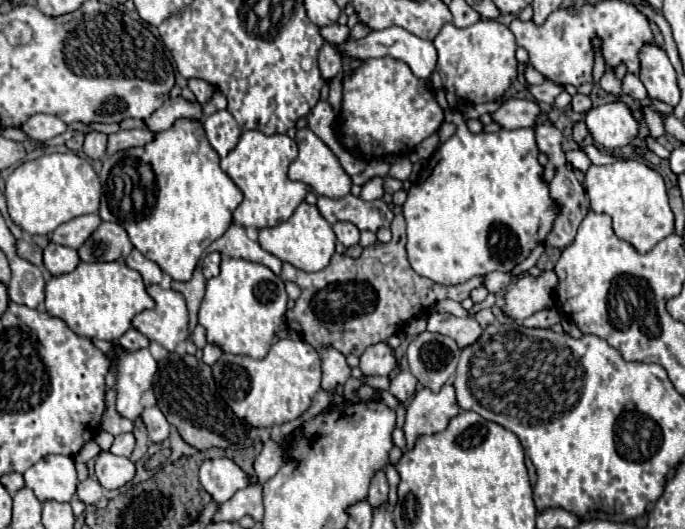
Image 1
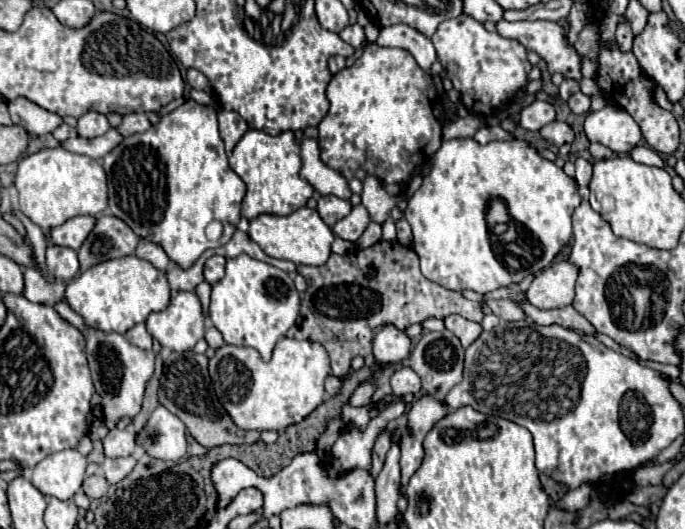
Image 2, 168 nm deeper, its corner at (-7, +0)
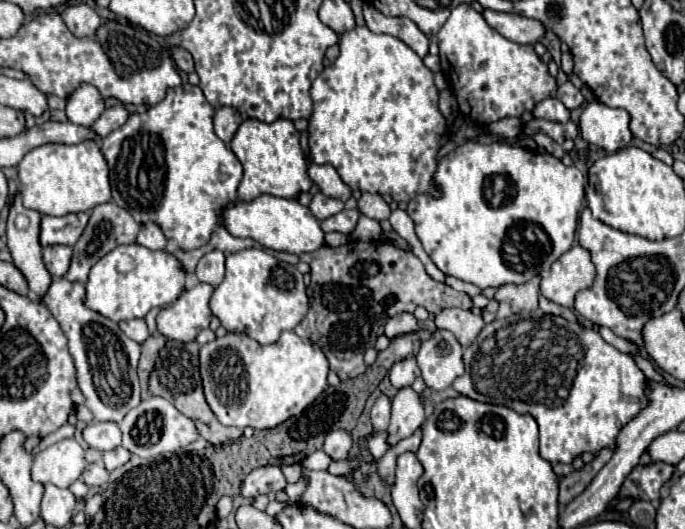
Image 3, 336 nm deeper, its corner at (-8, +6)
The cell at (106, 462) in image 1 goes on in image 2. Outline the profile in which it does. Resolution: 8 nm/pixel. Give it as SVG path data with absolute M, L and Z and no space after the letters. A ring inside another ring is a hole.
M123 457L123 459L105 459L103 461L103 475L109 483L119 483L125 479L133 467L135 467L135 457Z

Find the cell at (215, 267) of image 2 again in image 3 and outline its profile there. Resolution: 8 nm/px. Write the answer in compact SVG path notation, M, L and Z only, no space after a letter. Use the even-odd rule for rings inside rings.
M210 251L210 253L206 253L198 261L196 277L198 277L198 281L216 287L224 279L224 253L222 251Z

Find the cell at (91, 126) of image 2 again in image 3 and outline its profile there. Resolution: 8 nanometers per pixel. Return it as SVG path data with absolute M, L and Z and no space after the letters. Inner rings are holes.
M80 85L66 103L66 115L76 125L94 125L96 117L104 113L104 99L92 85Z

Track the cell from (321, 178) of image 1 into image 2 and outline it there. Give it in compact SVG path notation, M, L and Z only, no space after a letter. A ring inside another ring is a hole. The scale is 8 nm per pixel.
M305 139L301 143L301 161L303 169L301 175L305 181L313 185L321 195L335 195L339 199L349 199L349 183L339 175L337 171L331 171L321 159L319 159L319 145L315 139Z

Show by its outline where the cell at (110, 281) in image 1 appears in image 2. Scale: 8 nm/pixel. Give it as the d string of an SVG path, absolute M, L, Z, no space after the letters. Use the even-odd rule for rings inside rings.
M135 255L97 263L95 267L77 275L65 291L65 301L85 319L89 327L117 333L125 333L135 323L145 323L147 315L153 311L163 311L169 305L169 299L171 287L165 273L155 269L145 259L137 259Z

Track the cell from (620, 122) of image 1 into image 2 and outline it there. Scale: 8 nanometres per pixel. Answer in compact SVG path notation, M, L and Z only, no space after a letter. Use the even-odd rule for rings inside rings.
M605 105L601 111L591 111L583 127L591 143L601 143L613 153L629 153L641 141L641 129L635 119L613 105Z

